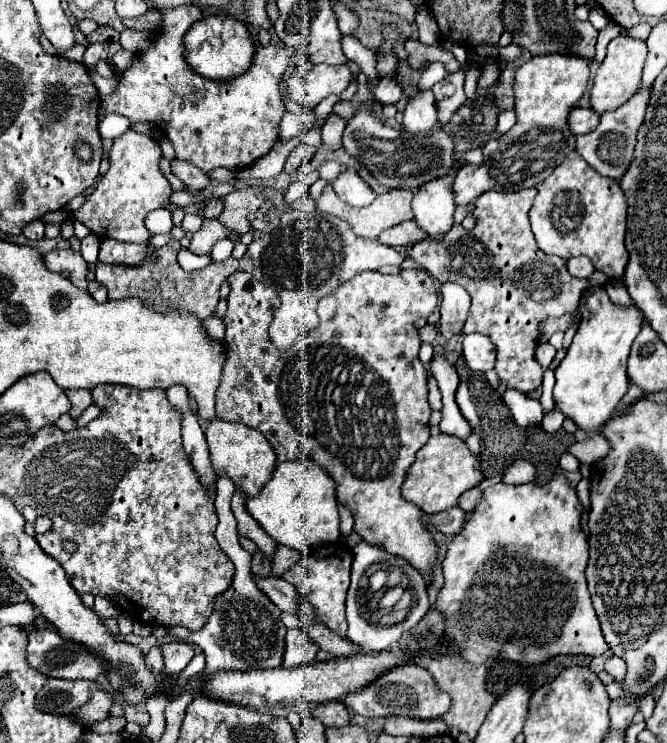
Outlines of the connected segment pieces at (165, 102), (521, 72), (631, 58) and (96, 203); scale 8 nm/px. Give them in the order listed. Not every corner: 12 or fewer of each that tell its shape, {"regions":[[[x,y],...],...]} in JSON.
{"regions":[[[197,7],[163,11],[103,99],[201,171],[267,155],[307,55],[257,44],[223,81],[185,61]],[[537,55],[515,73],[511,131],[453,183],[457,205],[535,187],[575,151],[589,63]],[[615,37],[595,75],[591,109],[605,113],[639,91],[647,45]],[[153,137],[113,139],[109,171],[75,211],[99,239],[143,243],[171,205]]]}

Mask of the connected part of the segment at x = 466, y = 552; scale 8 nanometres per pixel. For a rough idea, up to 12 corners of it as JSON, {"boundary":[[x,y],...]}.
{"boundary":[[563,475],[483,491],[435,609],[473,665],[609,651]]}

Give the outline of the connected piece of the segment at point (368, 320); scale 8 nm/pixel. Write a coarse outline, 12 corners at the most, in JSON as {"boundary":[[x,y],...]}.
{"boundary":[[421,269],[355,275],[277,351],[233,273],[217,417],[313,459],[367,543],[423,577],[401,497],[429,439]]}

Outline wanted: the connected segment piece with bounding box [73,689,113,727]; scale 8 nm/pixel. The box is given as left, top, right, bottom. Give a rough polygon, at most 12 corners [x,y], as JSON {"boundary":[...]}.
{"boundary":[[97,689],[85,711],[73,715],[85,719],[85,727],[105,719],[113,705],[109,691]]}

